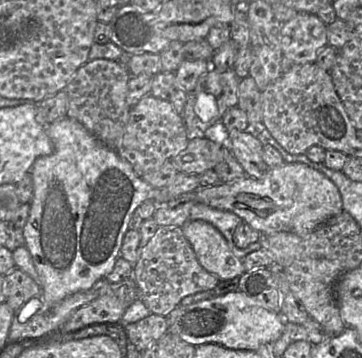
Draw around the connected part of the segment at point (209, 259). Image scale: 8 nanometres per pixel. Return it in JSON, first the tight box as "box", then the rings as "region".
{"box":[181,220,245,281],"region":[[[188,220],[181,228],[201,266],[219,281],[238,278],[245,272],[241,259],[235,256],[224,236],[212,224]]]}

